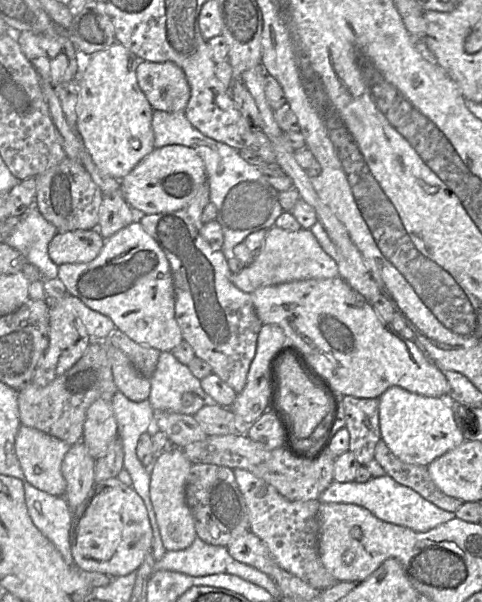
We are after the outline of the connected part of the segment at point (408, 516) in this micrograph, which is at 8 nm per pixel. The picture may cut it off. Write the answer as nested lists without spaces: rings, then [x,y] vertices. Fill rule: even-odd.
[[[388,475],[371,478],[365,483],[336,482],[319,496],[321,503],[356,504],[370,511],[378,519],[399,526],[407,527],[415,532],[429,531],[455,517],[455,513],[443,510],[421,497],[412,489],[397,483]]]

